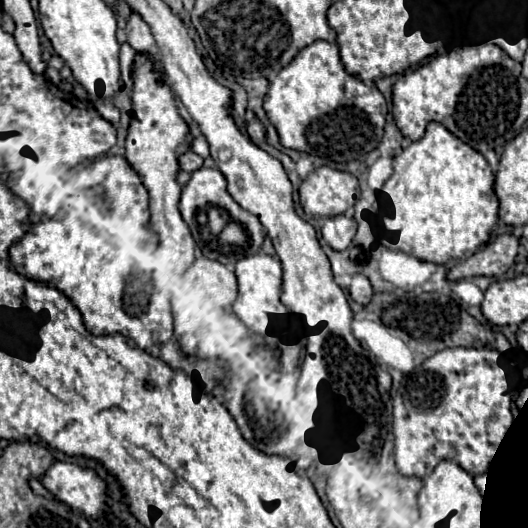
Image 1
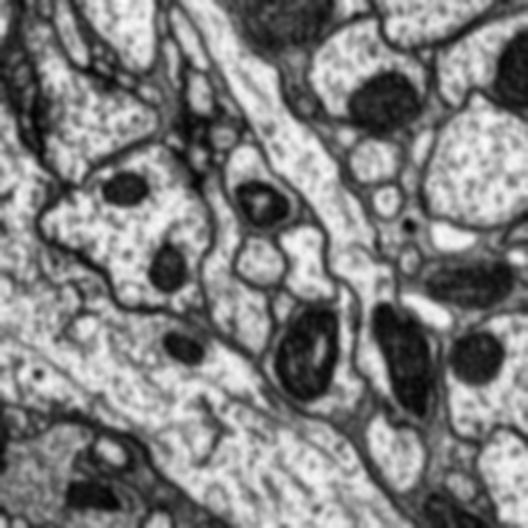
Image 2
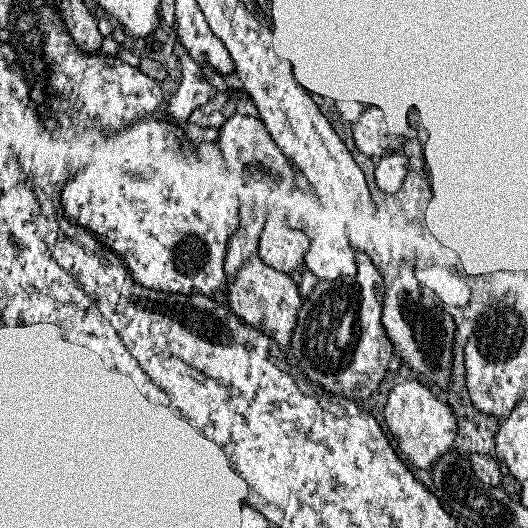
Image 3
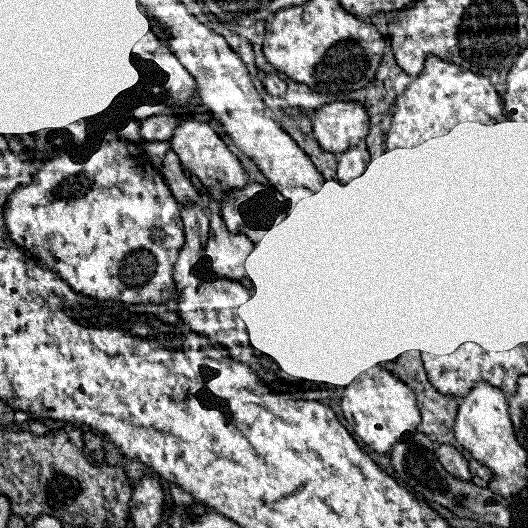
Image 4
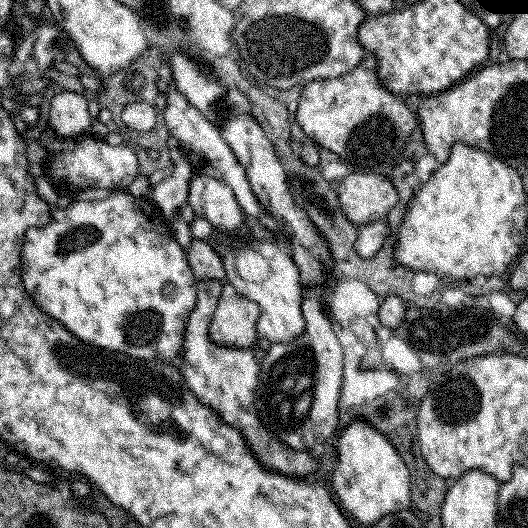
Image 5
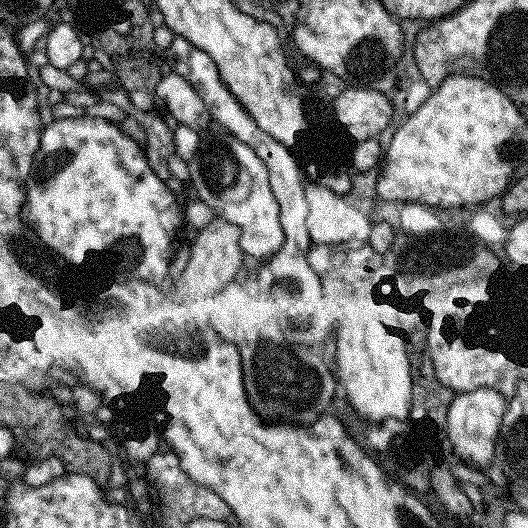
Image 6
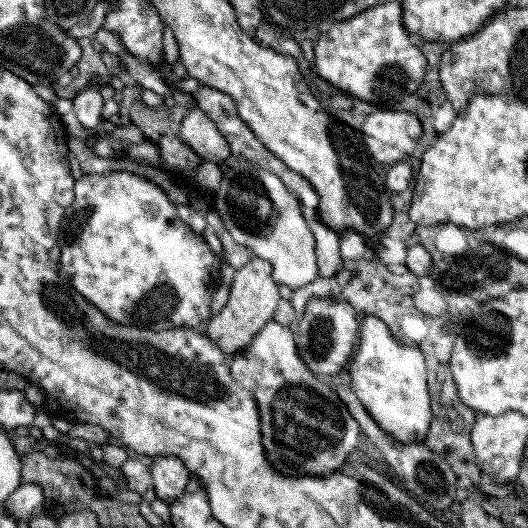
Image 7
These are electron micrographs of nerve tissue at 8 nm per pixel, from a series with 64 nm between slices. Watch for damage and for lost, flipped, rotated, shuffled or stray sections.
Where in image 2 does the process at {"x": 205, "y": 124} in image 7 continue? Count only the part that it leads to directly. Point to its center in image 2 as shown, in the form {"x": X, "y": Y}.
{"x": 265, "y": 202}

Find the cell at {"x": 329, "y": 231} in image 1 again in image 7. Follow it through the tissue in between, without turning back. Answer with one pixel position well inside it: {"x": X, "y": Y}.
{"x": 400, "y": 177}

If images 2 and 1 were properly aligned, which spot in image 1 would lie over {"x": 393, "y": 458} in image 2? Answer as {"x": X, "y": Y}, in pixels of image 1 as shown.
{"x": 355, "y": 499}

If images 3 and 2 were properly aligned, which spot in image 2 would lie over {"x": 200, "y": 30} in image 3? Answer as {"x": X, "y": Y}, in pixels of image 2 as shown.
{"x": 196, "y": 57}

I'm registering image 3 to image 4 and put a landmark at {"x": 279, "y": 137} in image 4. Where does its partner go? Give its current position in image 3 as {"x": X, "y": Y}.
{"x": 321, "y": 134}

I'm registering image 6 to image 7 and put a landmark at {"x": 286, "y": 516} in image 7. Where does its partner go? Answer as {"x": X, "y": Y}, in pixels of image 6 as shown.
{"x": 257, "y": 476}

